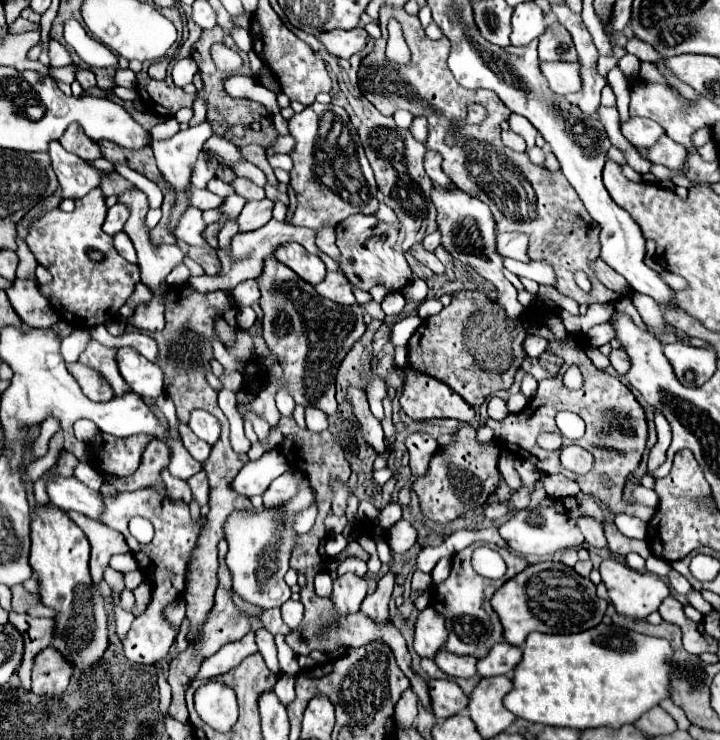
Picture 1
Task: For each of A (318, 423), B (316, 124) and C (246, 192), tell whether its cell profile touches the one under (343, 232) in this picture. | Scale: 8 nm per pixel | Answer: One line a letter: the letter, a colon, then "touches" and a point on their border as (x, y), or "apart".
A: apart
B: touches (353, 214)
C: apart

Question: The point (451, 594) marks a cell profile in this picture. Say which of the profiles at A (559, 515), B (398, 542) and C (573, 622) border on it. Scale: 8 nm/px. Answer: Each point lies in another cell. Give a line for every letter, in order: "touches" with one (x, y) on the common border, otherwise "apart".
A: touches (515, 553)
B: apart
C: touches (492, 597)

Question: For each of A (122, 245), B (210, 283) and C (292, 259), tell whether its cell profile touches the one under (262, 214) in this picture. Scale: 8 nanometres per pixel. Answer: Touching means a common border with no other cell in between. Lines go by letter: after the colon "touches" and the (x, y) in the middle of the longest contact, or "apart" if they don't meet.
A: apart
B: touches (256, 229)
C: apart

